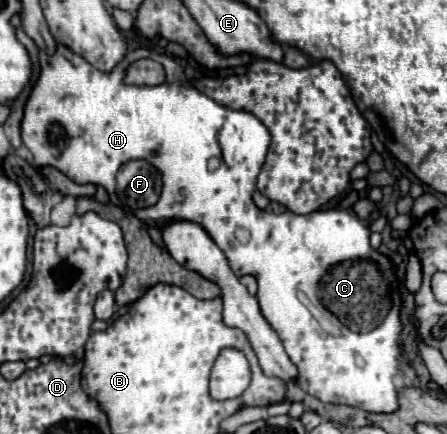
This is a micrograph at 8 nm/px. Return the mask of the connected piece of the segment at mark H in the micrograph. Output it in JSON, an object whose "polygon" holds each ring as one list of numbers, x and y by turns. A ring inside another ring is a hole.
{"polygon":[[56,47,54,55,44,53,38,49,40,61,40,75,34,83,30,97,24,105,22,117,21,139,30,149,34,157,34,167,56,167,66,177,76,183,94,183,102,185,110,197,113,205,119,206,116,195,116,176,122,163,130,159,144,159,152,163,162,173,162,193,156,205,146,207,142,211,142,219,150,225,164,227,168,221,196,221,208,229,210,237,216,245,224,251,230,269,236,277,252,275,258,281,256,299,260,303,260,311,270,327,278,333,288,357,300,371,300,387,314,395,322,403,332,405,352,405,364,409,368,413,394,413,400,409,400,389,404,389,400,367,402,367,402,321,400,320,401,298,397,298,397,306,393,306,386,315,384,322,368,333,354,333,344,327,318,299,318,281,320,277,332,269,336,263,346,259,374,259,374,263,384,273,390,284,393,278,393,267,390,259,372,249,370,245,370,231,358,219,354,211,344,209,326,209,314,211,310,215,296,215,296,213,272,213,262,211,252,203,253,193,256,191,257,176,266,159,266,151,270,146,270,133,264,127,264,133,256,133,256,129,248,127,248,123,240,121,258,121,248,111,236,111,214,99,206,97,204,93,196,91,188,85,182,67,168,55,154,53,150,49,136,49,128,53,128,57,112,69,112,73,100,73,94,69,84,57,72,53,68,47],[152,57,166,69,166,83,164,85,128,85,124,83,126,69,132,65,134,59],[212,157,220,159,220,167,216,171,208,171,208,161],[238,235,250,235,248,241,240,241]]}

